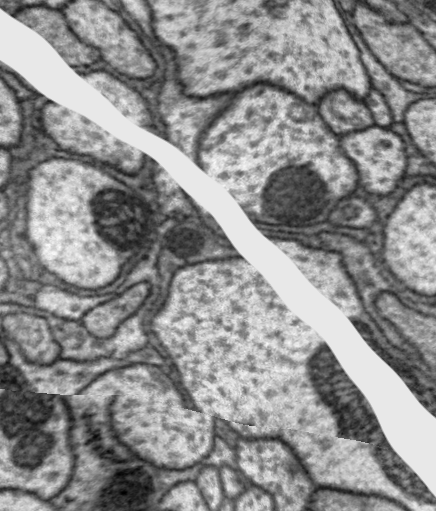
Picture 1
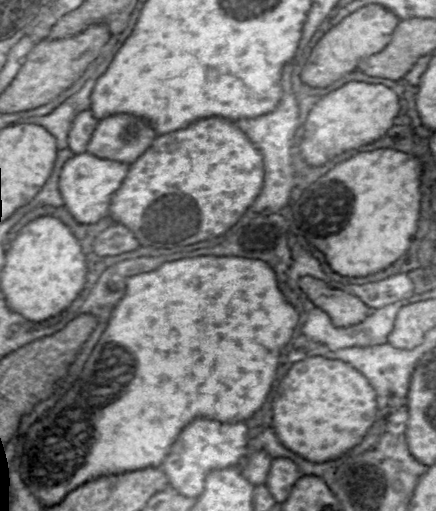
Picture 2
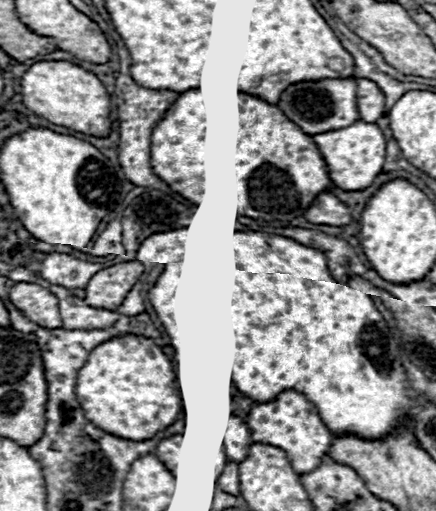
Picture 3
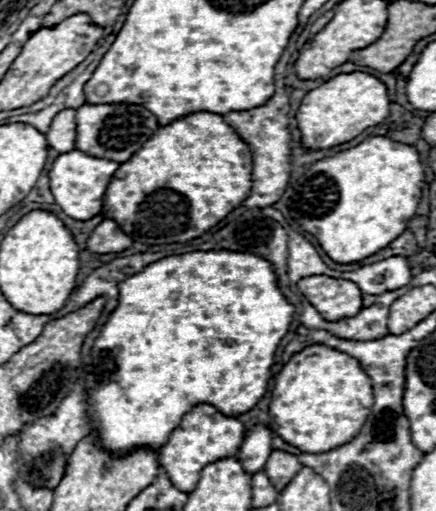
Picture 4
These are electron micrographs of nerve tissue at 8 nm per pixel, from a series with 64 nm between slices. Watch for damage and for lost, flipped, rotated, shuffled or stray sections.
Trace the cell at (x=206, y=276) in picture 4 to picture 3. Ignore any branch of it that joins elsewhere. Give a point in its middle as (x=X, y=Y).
(x=293, y=313)

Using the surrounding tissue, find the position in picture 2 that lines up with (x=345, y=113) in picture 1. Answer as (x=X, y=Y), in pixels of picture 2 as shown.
(x=117, y=144)

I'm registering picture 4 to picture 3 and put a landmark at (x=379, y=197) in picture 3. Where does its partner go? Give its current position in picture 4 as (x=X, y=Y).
(x=55, y=231)

